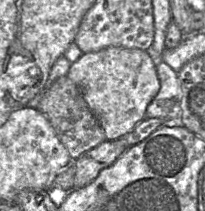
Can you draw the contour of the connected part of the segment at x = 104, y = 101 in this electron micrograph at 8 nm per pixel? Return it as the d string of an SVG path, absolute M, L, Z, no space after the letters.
M111 46L83 53L67 73L80 89L88 107L104 130L107 140L117 140L146 118L149 103L159 91L156 65L146 50Z

